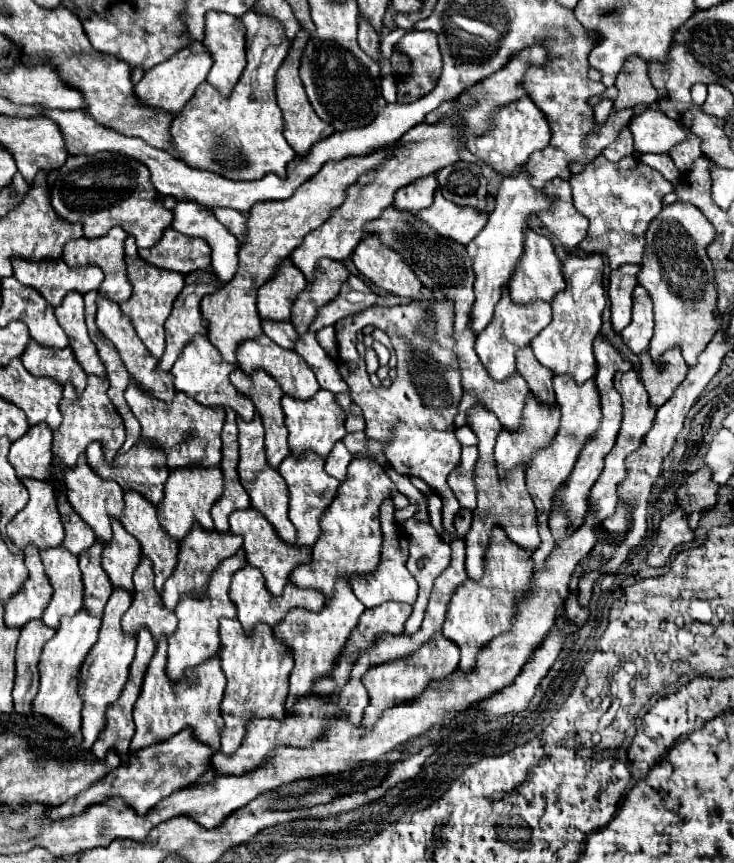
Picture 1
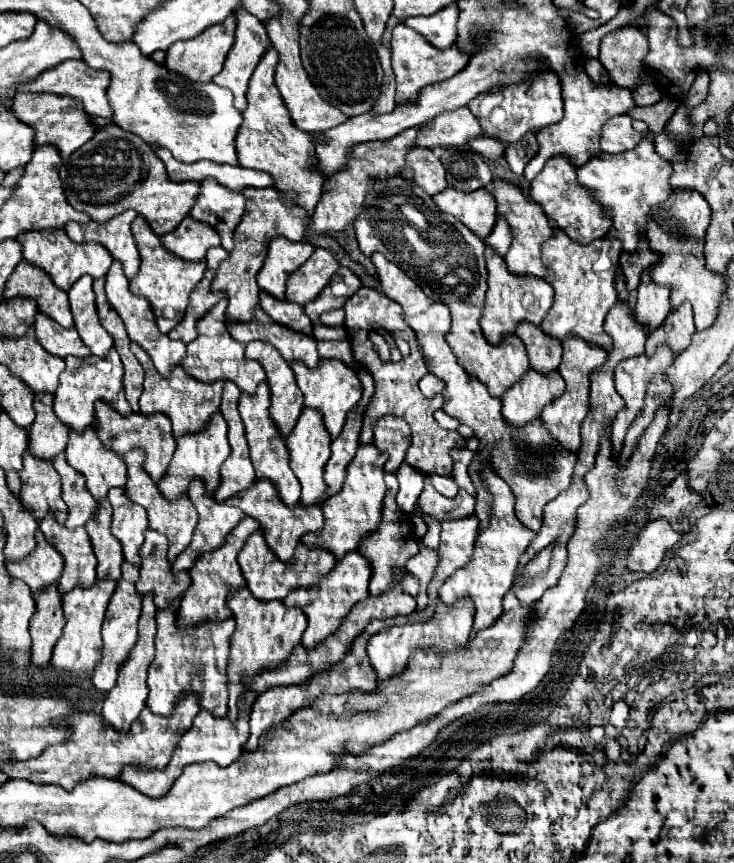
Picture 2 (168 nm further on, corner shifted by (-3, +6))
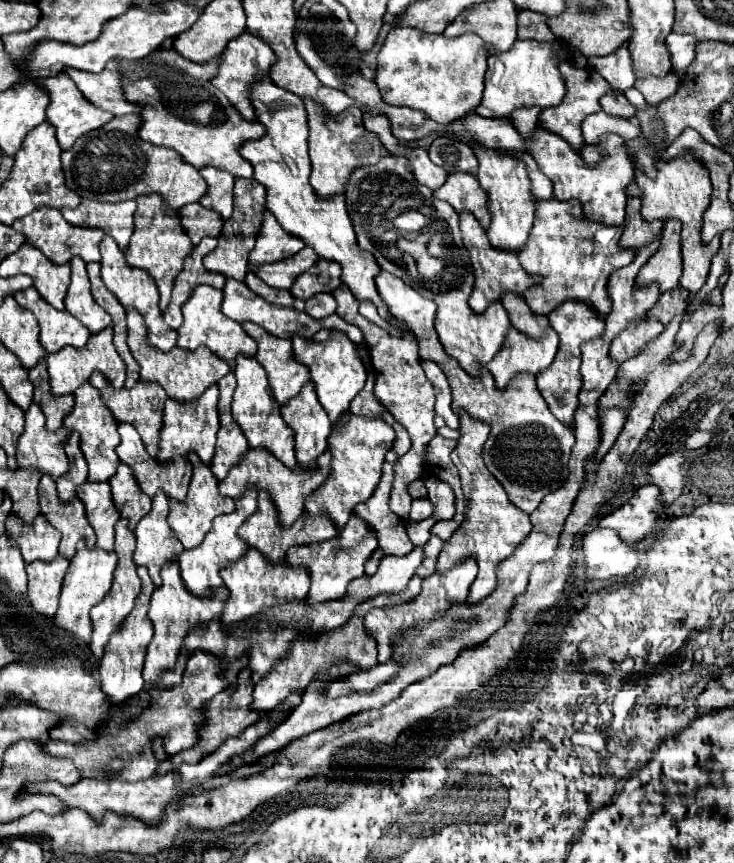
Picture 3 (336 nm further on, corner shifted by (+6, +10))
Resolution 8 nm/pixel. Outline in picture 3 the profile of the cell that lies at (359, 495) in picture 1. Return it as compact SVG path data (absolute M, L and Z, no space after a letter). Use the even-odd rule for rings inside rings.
M348 411L346 421L334 425L328 435L328 451L332 455L330 475L324 481L324 485L320 485L320 489L316 489L312 497L308 497L306 515L326 515L336 523L338 531L342 531L342 527L354 513L354 507L366 501L376 489L382 475L384 455L390 451L392 441L394 429L382 417L354 415Z

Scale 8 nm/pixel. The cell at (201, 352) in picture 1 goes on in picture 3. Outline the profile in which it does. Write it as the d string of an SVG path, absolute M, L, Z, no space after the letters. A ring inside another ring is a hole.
M198 285L192 293L194 295L188 299L188 305L184 305L184 325L180 325L180 329L178 329L178 347L196 349L198 345L206 345L206 347L210 347L212 353L216 353L220 359L224 359L228 363L234 363L236 355L254 357L256 341L248 333L244 333L240 323L236 323L220 313L222 291L218 291L210 285Z

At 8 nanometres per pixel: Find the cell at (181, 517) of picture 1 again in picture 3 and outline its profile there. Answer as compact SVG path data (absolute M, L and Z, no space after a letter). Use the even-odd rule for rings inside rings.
M218 385L208 387L202 397L196 401L190 401L188 405L180 405L176 401L170 401L170 397L164 403L164 419L160 429L160 449L158 459L166 463L168 459L176 455L188 455L190 451L198 453L198 457L204 463L210 463L214 457L214 445L216 445L216 433L220 429L218 423Z

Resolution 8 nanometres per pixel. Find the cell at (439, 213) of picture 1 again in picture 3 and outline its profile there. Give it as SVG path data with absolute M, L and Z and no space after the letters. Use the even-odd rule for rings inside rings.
M452 173L448 181L434 191L434 195L446 203L450 203L458 213L470 211L478 223L488 229L490 211L488 211L488 195L478 185L476 175L472 173Z

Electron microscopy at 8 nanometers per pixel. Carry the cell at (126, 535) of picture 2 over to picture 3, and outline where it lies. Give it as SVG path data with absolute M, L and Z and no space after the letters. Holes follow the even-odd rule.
M120 463L116 475L110 479L112 485L112 495L114 495L114 503L120 509L122 517L130 519L130 529L134 529L138 525L138 521L150 511L150 497L140 491L134 473L128 465Z

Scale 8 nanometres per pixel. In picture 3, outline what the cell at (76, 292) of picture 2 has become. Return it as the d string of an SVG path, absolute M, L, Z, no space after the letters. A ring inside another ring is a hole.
M72 257L72 283L66 293L66 311L72 313L76 319L80 319L90 333L98 333L104 327L110 325L108 313L94 301L90 293L90 281L86 275L86 263L80 261L80 257Z

